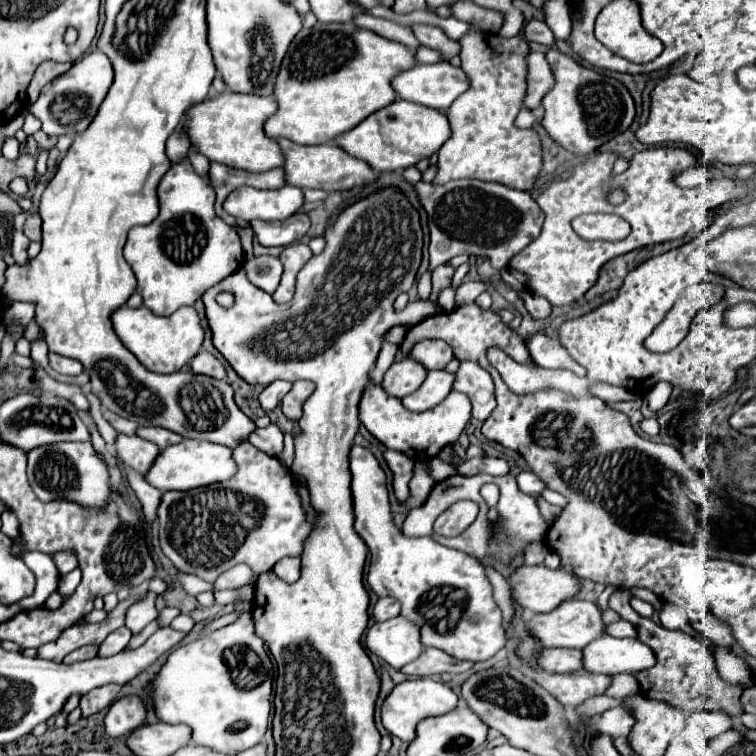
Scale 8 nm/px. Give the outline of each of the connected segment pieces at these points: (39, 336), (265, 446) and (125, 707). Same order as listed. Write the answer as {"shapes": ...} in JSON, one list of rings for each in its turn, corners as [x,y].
{"shapes":[[[[32,319],[32,321],[26,325],[26,339],[28,339],[30,343],[44,339],[44,331],[42,331],[40,325],[36,323],[36,319]]],[[[268,425],[268,427],[258,427],[258,429],[254,429],[252,433],[250,433],[250,437],[248,437],[248,441],[256,447],[256,449],[260,449],[260,451],[264,451],[264,453],[270,453],[270,455],[278,455],[280,451],[282,451],[282,447],[284,447],[284,443],[282,443],[282,431],[276,427],[276,425]]],[[[138,697],[118,699],[112,703],[112,707],[104,717],[106,733],[110,737],[124,737],[136,727],[140,727],[144,723],[144,717],[146,717],[146,709],[142,699]]]]}

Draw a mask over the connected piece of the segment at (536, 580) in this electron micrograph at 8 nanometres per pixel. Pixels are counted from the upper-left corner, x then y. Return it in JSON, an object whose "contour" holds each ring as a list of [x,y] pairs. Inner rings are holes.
{"contour":[[[520,565],[506,581],[514,603],[526,613],[552,611],[580,587],[580,581],[574,579],[574,575],[564,569],[546,569],[544,565]]]}

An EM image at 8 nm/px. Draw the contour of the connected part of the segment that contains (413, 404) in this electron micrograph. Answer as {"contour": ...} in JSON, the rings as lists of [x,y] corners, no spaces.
{"contour":[[[428,371],[428,377],[422,383],[422,387],[416,393],[404,397],[402,405],[408,411],[428,411],[434,405],[438,405],[452,391],[452,381],[454,381],[452,373]]]}

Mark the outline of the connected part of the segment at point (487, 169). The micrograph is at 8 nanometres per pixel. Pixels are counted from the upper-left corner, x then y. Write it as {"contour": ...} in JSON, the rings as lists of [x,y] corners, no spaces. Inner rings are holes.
{"contour":[[[472,27],[470,33],[460,39],[460,45],[460,59],[470,85],[448,109],[452,135],[438,151],[438,175],[434,183],[480,179],[526,191],[534,185],[542,165],[538,135],[532,129],[514,127],[514,119],[526,93],[524,57],[528,55],[528,43],[522,35],[502,39],[500,35],[482,33]]]}

